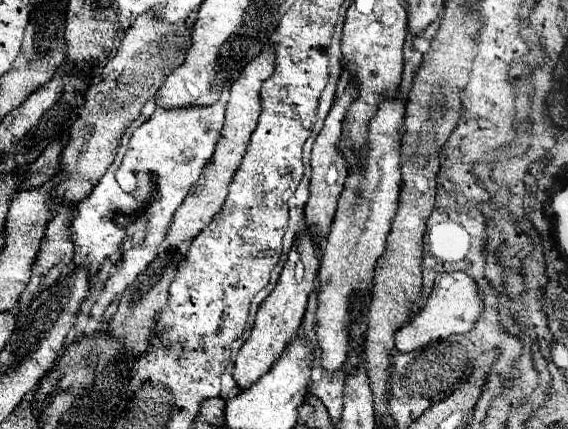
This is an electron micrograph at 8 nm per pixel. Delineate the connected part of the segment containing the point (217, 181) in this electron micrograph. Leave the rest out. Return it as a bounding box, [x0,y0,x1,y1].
[166,49,274,249]

